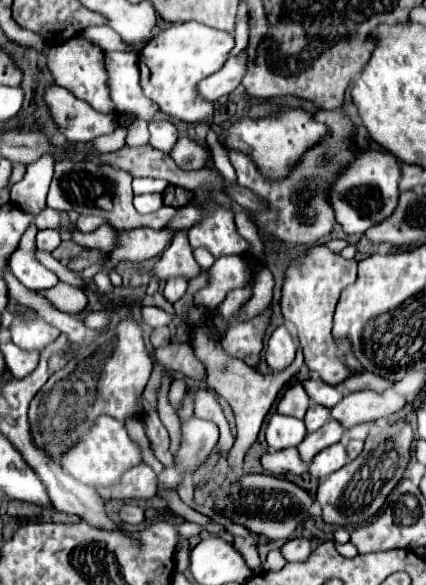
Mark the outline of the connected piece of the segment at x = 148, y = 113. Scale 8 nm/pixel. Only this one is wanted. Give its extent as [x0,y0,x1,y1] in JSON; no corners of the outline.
[105,52,157,120]

